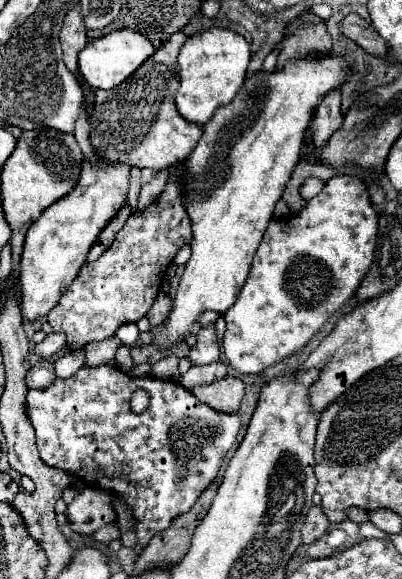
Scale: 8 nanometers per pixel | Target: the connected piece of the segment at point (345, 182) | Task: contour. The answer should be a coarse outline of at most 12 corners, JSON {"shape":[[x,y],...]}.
{"shape":[[334,176],[272,220],[224,312],[224,352],[260,374],[356,292],[378,212]]}

